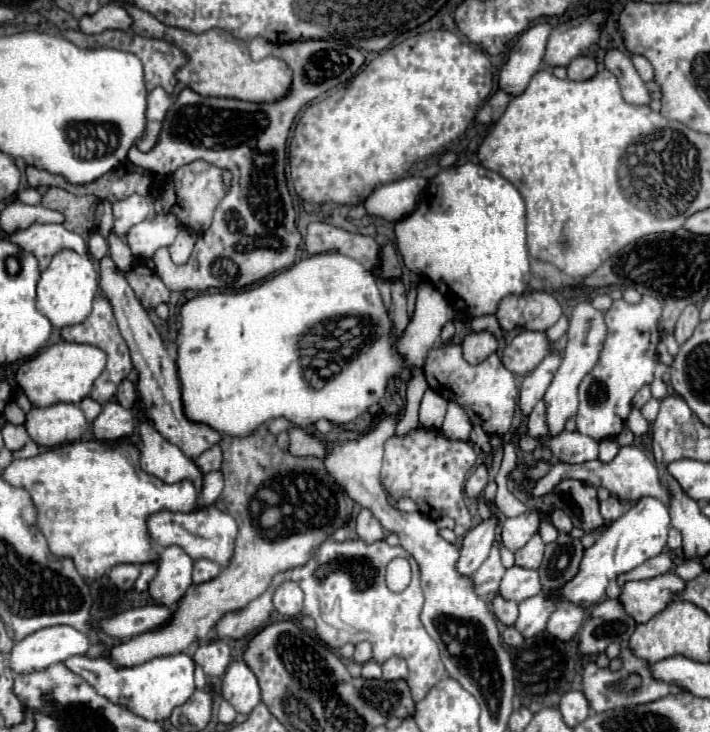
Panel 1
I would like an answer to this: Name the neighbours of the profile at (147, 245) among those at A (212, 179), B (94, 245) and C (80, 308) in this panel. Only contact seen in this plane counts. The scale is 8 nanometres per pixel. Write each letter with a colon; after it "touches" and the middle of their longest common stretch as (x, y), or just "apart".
A: touches (174, 214)
B: apart
C: apart

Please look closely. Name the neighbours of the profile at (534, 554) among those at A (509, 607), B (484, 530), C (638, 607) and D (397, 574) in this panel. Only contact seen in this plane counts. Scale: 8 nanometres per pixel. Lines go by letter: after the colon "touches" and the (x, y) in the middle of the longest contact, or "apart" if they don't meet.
A: apart
B: apart
C: apart
D: apart

